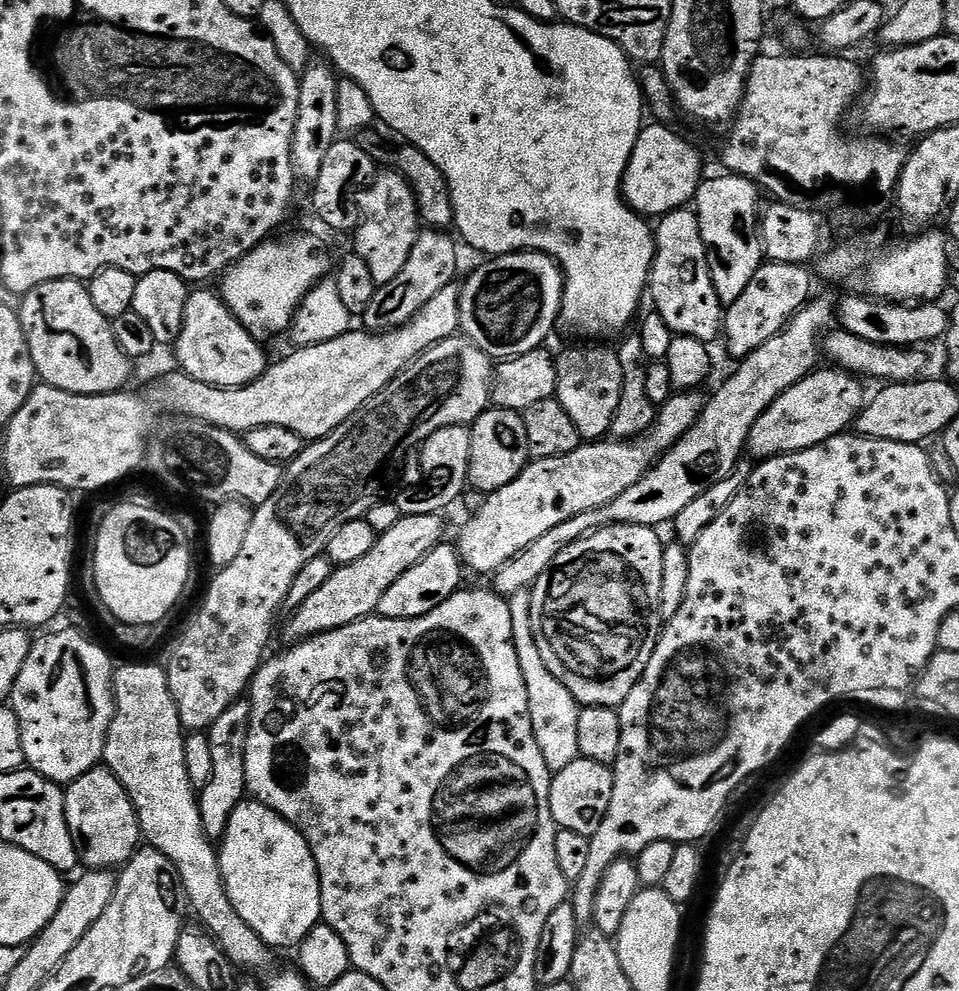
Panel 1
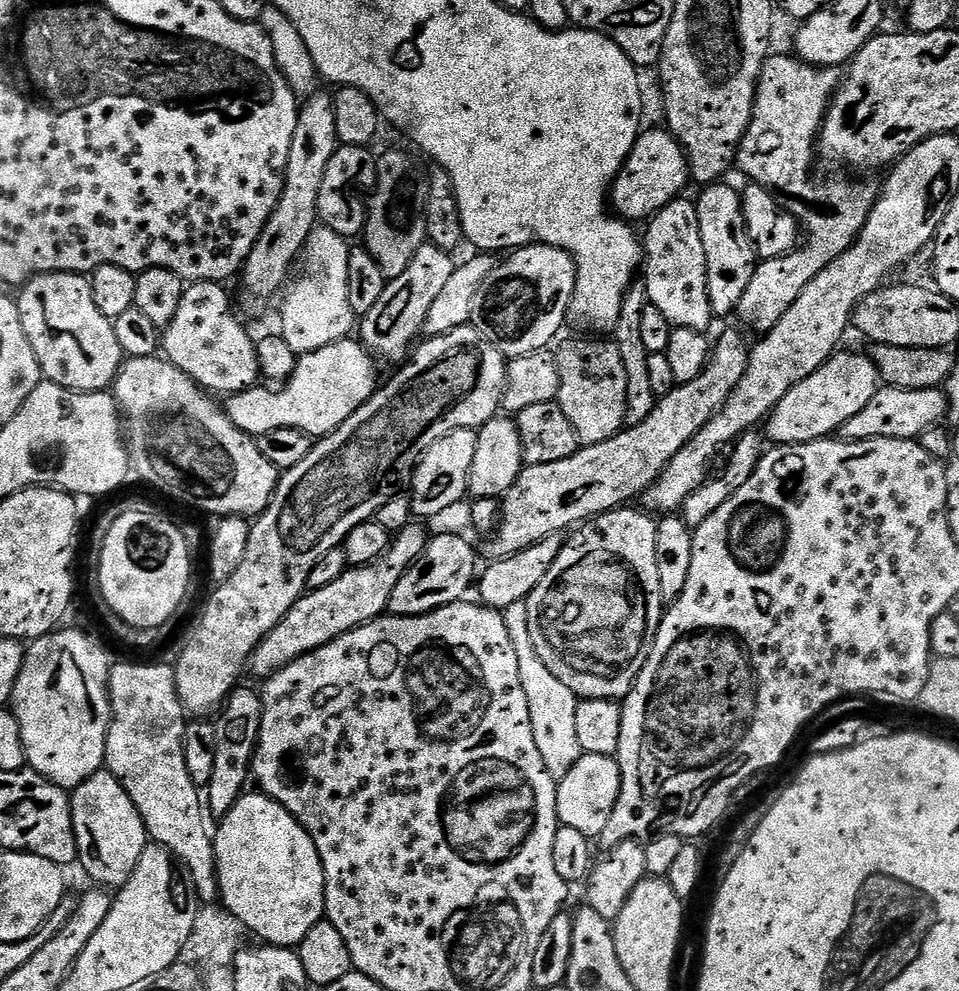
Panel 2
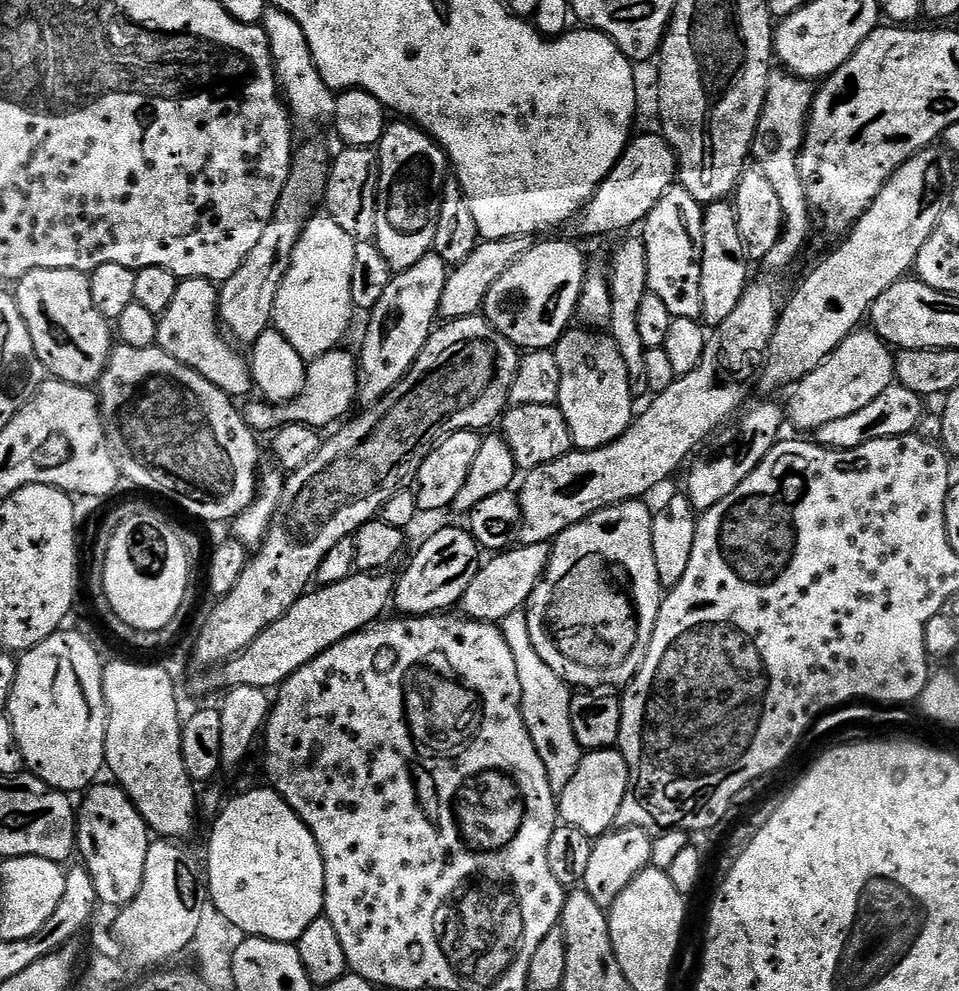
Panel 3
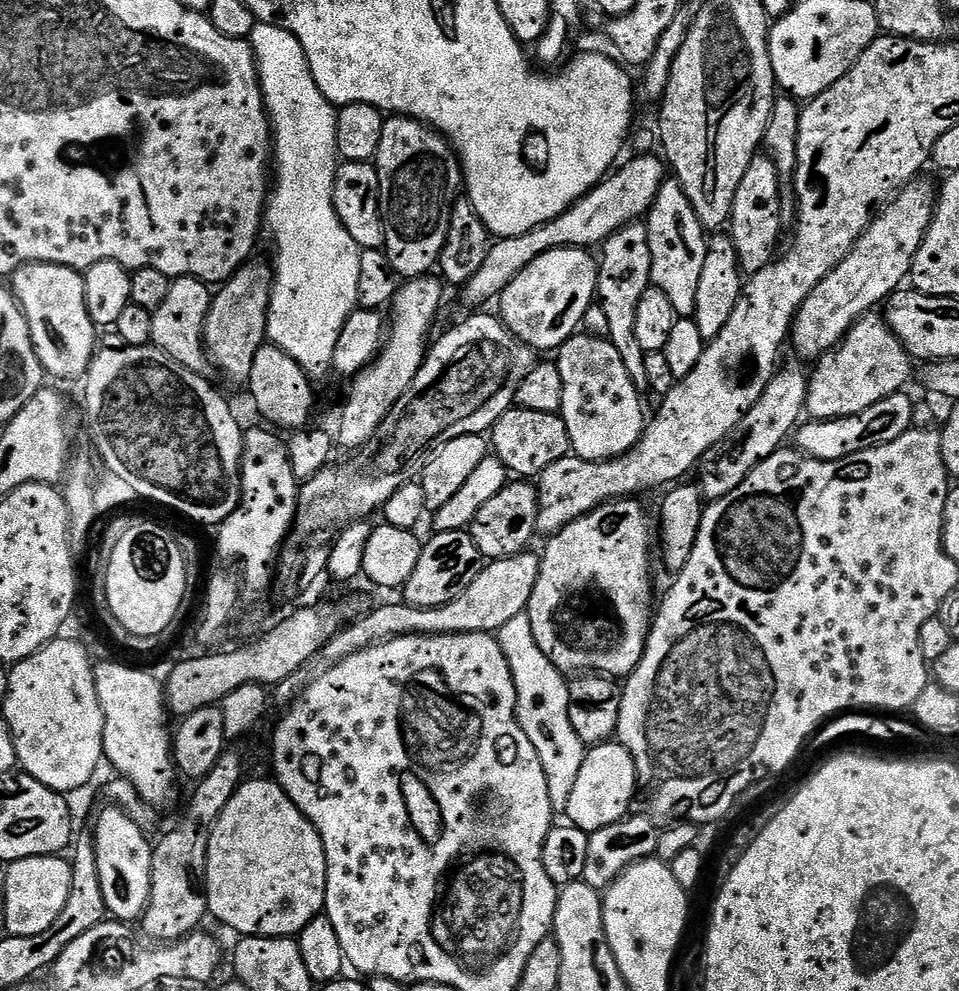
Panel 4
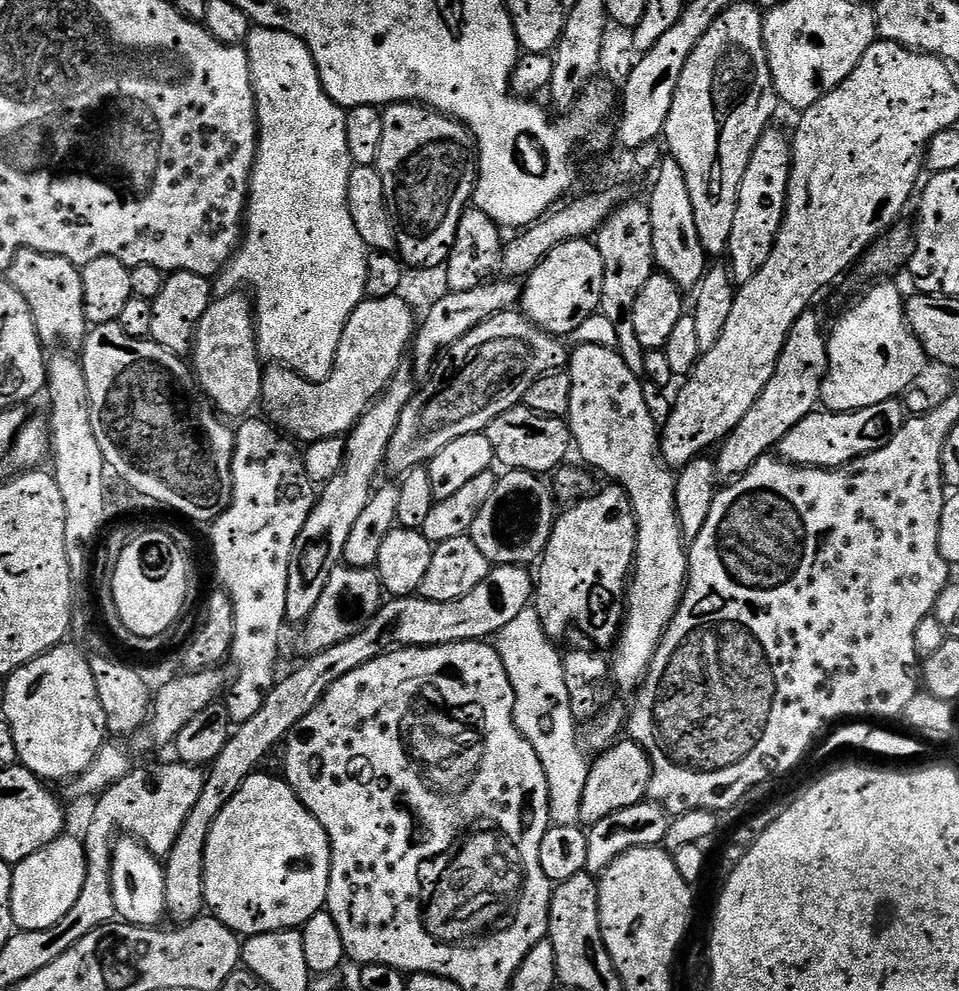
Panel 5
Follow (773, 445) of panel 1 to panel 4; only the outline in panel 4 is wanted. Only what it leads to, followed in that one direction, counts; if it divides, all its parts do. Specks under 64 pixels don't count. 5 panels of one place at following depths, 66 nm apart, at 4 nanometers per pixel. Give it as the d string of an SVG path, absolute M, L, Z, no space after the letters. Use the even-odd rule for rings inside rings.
M869 314L852 325L850 331L844 335L844 339L830 352L825 352L819 357L815 365L816 373L813 371L808 384L808 403L806 412L814 420L833 420L843 416L853 416L866 406L874 406L874 402L882 402L890 394L901 391L904 383L912 376L913 357L909 356L904 343L892 333L888 327L888 321L883 315Z

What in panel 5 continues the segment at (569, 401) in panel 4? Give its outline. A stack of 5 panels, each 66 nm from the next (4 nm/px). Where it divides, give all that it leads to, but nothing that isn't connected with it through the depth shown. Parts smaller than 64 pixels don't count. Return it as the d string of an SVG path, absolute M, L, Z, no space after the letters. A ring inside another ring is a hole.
M598 344L575 345L569 353L566 370L570 374L570 410L567 414L568 429L572 431L575 451L580 451L583 463L589 469L597 468L609 476L624 489L632 500L632 509L636 515L636 559L632 561L632 570L626 593L626 611L624 623L614 645L612 679L615 687L629 694L635 693L644 682L650 662L662 642L664 632L670 626L674 614L684 596L684 585L688 582L688 548L676 509L677 473L662 462L658 420L652 417L648 409L648 400L644 394L643 381L630 370L617 349L602 347Z

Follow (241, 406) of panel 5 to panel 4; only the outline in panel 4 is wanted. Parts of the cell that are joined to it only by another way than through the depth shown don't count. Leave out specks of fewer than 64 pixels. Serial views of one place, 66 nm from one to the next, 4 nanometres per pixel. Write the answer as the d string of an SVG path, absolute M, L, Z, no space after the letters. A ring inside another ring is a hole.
M255 260L243 264L232 277L219 285L204 327L204 346L212 357L213 365L219 371L221 368L234 383L242 385L250 380L254 356L266 343L268 307L272 301L273 265Z

